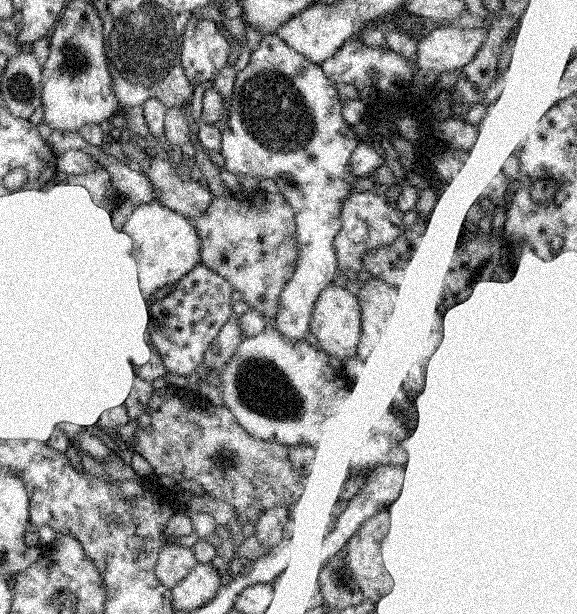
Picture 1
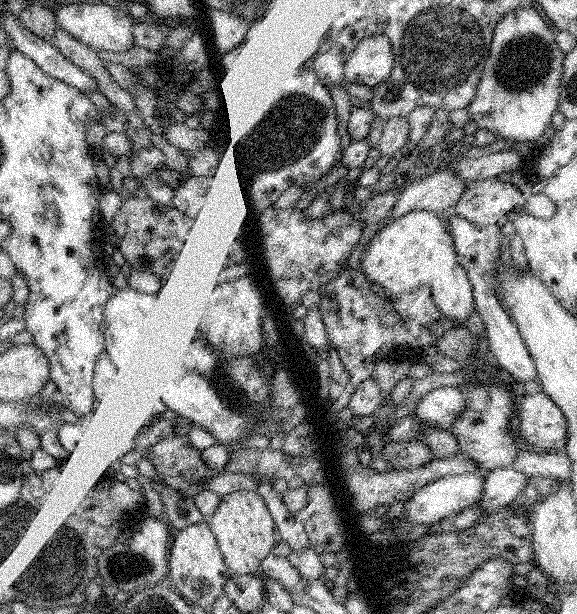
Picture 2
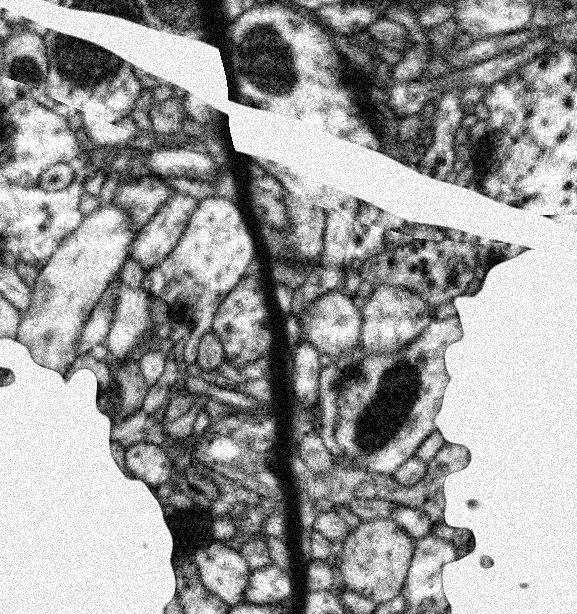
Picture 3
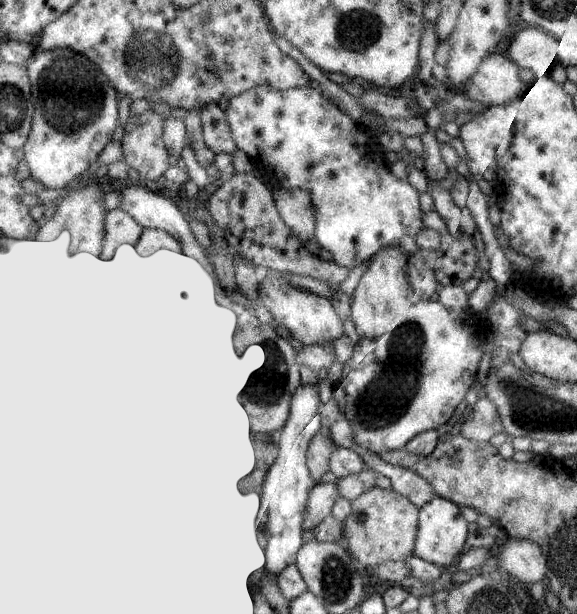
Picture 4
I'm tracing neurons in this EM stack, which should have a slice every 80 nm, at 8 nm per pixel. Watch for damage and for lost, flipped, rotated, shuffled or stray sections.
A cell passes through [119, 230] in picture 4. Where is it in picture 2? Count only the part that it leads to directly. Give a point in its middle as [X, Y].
[451, 292]

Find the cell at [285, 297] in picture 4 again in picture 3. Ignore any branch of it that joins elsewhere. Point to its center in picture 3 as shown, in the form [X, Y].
[332, 321]

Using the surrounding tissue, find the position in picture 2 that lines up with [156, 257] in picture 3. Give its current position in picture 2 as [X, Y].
[450, 296]

